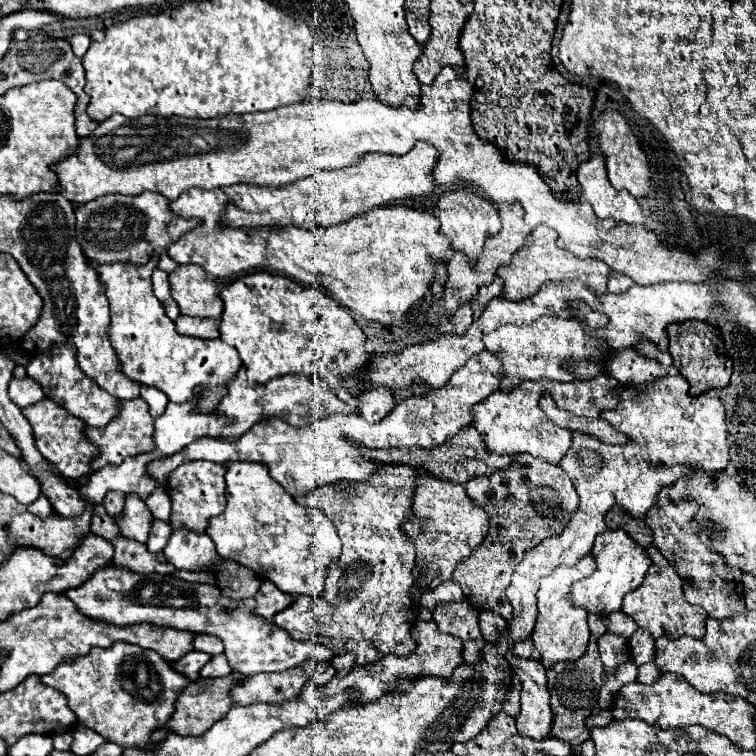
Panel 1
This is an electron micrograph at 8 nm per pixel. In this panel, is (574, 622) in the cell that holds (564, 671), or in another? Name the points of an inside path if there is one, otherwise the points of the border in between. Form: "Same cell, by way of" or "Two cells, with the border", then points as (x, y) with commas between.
Two cells, with the border (547, 668), (550, 668), (557, 662), (576, 660), (585, 655), (585, 650), (587, 650), (590, 640), (590, 630), (587, 622), (589, 614)

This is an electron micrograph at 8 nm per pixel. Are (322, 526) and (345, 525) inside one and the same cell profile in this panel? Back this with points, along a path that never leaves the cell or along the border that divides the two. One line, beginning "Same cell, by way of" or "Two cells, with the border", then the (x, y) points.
Two cells, with the border (325, 581), (329, 573), (329, 566), (341, 555), (341, 539), (334, 524), (323, 511), (320, 511), (318, 508), (307, 508), (307, 506), (302, 505)

